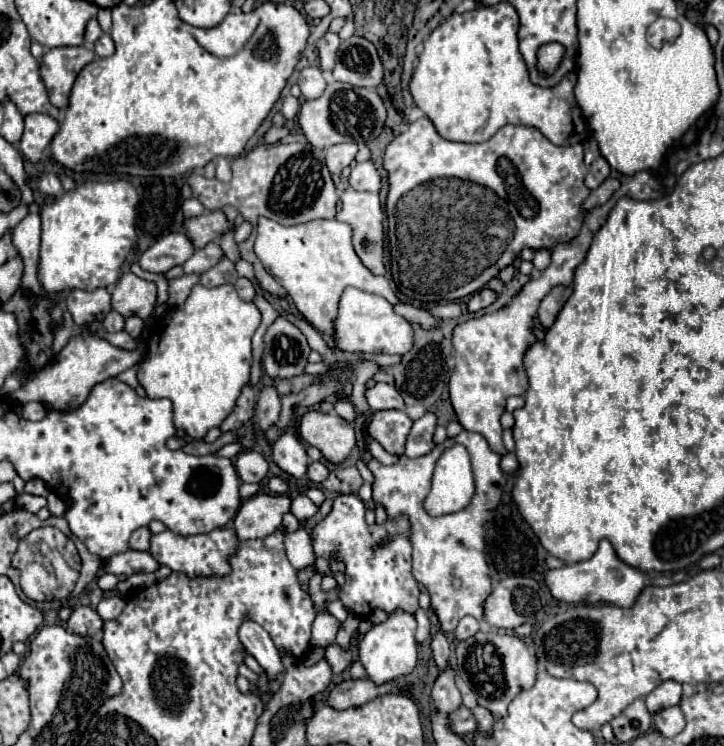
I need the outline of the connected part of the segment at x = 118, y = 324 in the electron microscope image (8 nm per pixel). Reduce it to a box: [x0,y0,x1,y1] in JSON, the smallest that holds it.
[103,310,125,332]

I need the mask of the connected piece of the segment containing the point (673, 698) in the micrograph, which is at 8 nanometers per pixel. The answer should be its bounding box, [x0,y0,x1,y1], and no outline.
[647,680,681,714]

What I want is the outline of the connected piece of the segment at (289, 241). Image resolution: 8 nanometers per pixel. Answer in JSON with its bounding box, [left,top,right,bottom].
[255,218,401,338]

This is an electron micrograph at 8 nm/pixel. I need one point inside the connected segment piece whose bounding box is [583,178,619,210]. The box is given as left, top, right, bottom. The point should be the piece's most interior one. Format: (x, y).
(600, 195)

